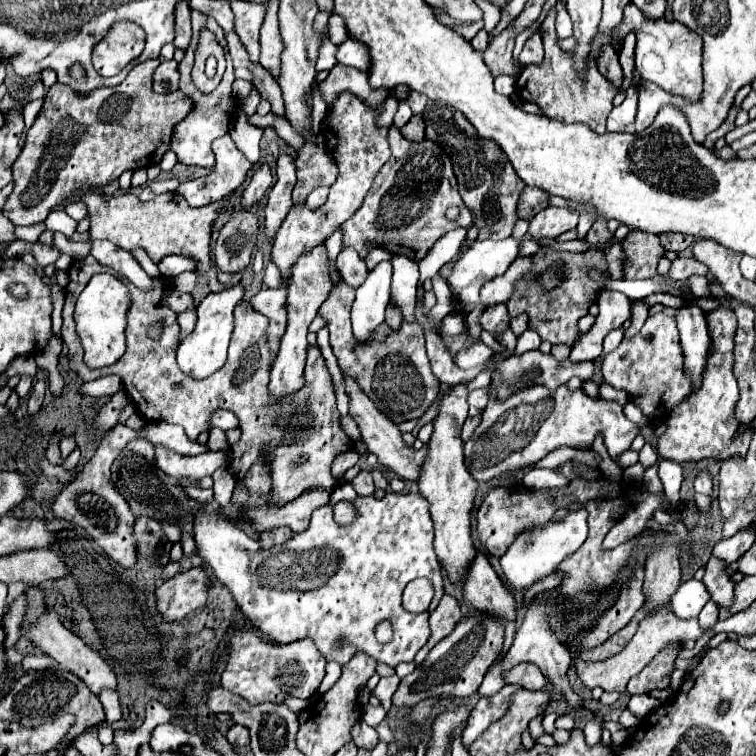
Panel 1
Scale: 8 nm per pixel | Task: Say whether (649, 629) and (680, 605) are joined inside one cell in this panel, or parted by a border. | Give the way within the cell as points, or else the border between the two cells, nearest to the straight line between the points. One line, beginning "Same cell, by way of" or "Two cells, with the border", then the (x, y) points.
Two cells, with the border (669, 607), (670, 610), (678, 618), (686, 620), (698, 618)

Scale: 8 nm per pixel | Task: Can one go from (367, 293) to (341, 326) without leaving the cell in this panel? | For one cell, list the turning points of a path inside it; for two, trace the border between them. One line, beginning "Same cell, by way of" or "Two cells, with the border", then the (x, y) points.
Two cells, with the border (356, 290), (350, 312), (352, 334), (355, 334), (356, 340), (360, 343), (369, 341), (370, 336), (385, 321)

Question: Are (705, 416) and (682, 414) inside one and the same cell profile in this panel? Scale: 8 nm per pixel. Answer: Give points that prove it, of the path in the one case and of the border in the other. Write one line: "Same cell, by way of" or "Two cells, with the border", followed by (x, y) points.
Same cell, by way of (693, 420)

